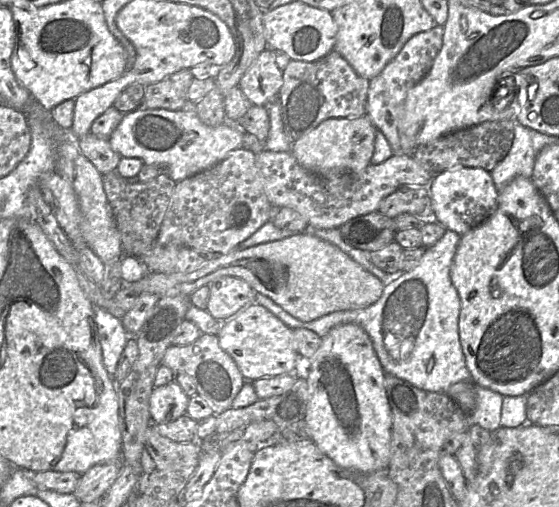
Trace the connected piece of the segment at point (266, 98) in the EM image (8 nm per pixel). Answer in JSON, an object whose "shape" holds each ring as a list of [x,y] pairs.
{"shape":[[[272,49],[263,50],[247,69],[239,88],[252,105],[267,106],[278,97],[283,84],[283,72],[277,66]]]}

